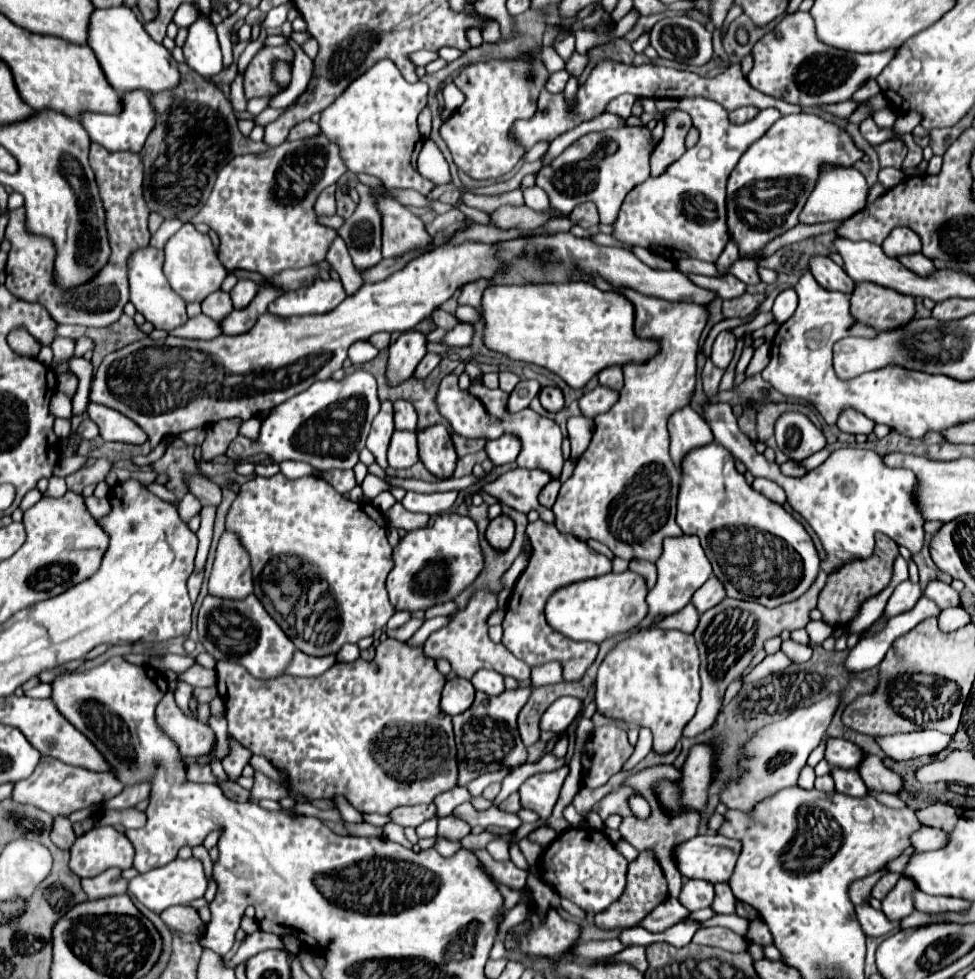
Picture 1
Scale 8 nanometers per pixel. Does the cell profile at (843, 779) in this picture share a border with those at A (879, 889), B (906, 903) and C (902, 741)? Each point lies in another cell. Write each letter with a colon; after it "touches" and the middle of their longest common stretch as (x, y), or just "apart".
A: apart
B: apart
C: apart

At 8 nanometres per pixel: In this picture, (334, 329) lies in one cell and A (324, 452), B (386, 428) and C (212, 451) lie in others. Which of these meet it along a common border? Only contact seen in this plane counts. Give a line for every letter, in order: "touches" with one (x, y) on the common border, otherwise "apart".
A: touches (300, 392)
B: apart
C: touches (224, 418)

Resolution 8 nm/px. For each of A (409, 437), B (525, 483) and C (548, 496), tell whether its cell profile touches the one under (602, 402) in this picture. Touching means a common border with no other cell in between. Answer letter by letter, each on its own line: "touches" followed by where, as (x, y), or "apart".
A: apart
B: apart
C: apart

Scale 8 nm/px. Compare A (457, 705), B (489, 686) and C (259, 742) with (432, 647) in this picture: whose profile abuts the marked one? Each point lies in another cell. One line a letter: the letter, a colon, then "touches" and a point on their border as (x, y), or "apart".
A: touches (463, 677)
B: touches (488, 669)
C: touches (425, 655)

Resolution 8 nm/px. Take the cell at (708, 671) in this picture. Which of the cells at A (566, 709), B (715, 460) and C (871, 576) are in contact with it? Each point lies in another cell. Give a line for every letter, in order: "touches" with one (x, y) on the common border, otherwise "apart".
A: apart
B: touches (778, 606)
C: touches (821, 590)

